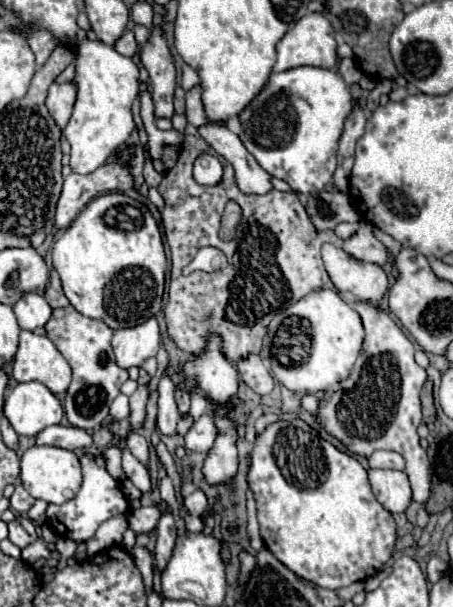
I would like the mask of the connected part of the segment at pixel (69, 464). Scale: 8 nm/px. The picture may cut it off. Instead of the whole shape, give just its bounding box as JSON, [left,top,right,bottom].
[20,445,82,503]

